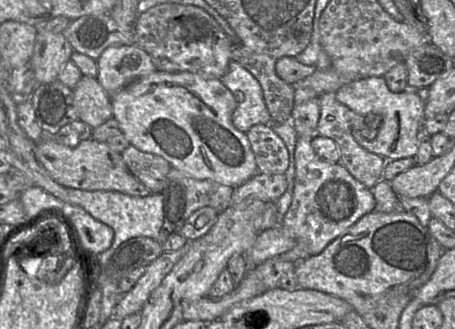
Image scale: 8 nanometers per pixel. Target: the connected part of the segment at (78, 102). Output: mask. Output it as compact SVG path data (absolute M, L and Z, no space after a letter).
M82 75L73 89L73 100L79 120L92 129L113 117L111 97L96 77Z

